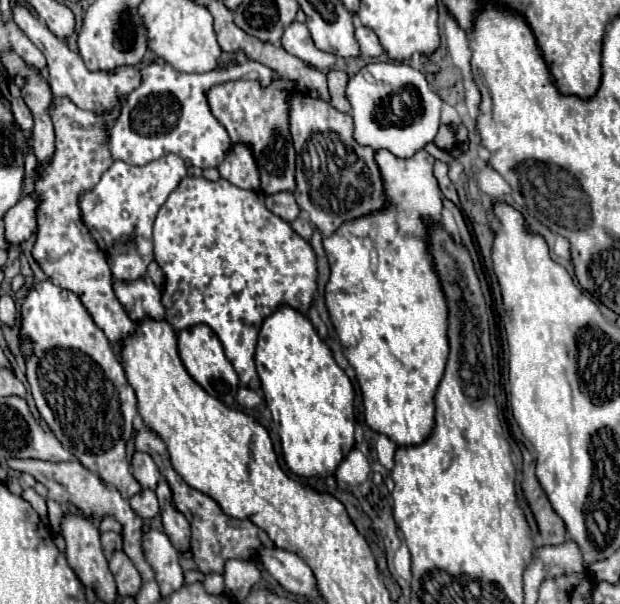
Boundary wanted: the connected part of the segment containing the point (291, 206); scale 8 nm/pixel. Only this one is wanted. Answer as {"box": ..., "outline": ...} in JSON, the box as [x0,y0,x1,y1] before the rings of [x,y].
{"box":[266,192,300,222],"outline":[[[278,192],[272,196],[266,196],[266,208],[286,222],[292,222],[300,212],[292,192]]]}

